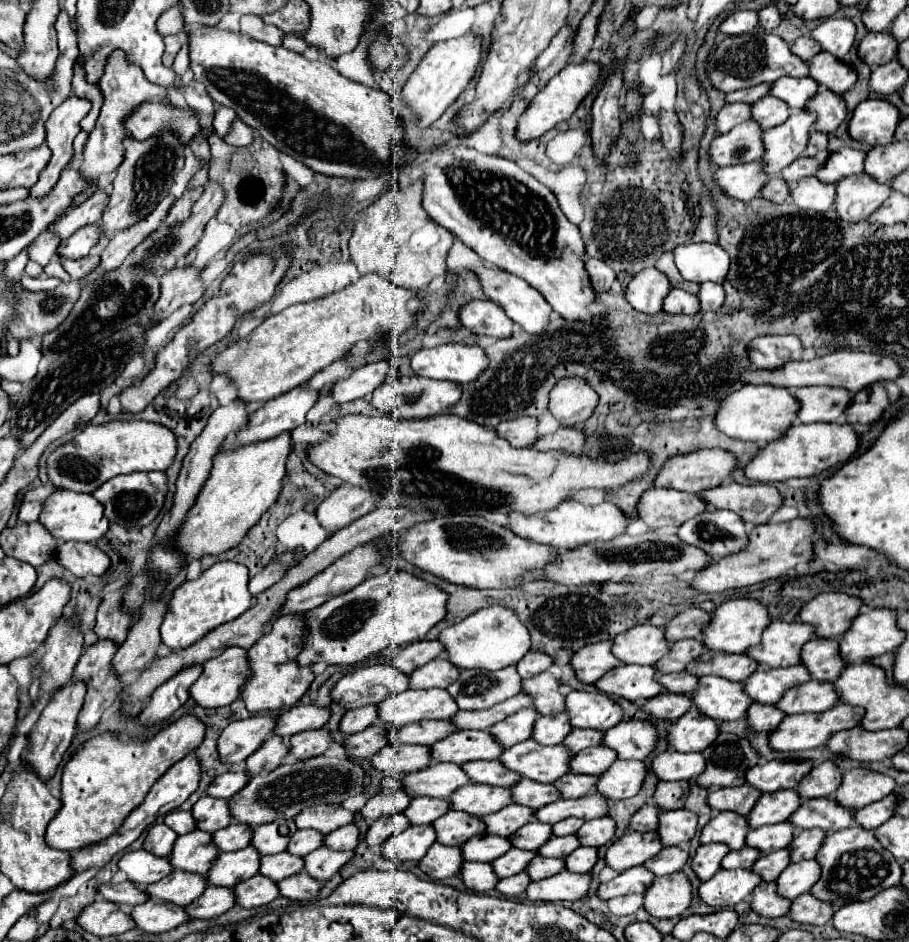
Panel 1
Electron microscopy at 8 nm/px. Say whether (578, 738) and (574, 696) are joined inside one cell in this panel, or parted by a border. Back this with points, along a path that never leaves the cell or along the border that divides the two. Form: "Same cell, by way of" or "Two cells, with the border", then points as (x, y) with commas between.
Two cells, with the border (572, 728), (589, 728), (603, 732)

